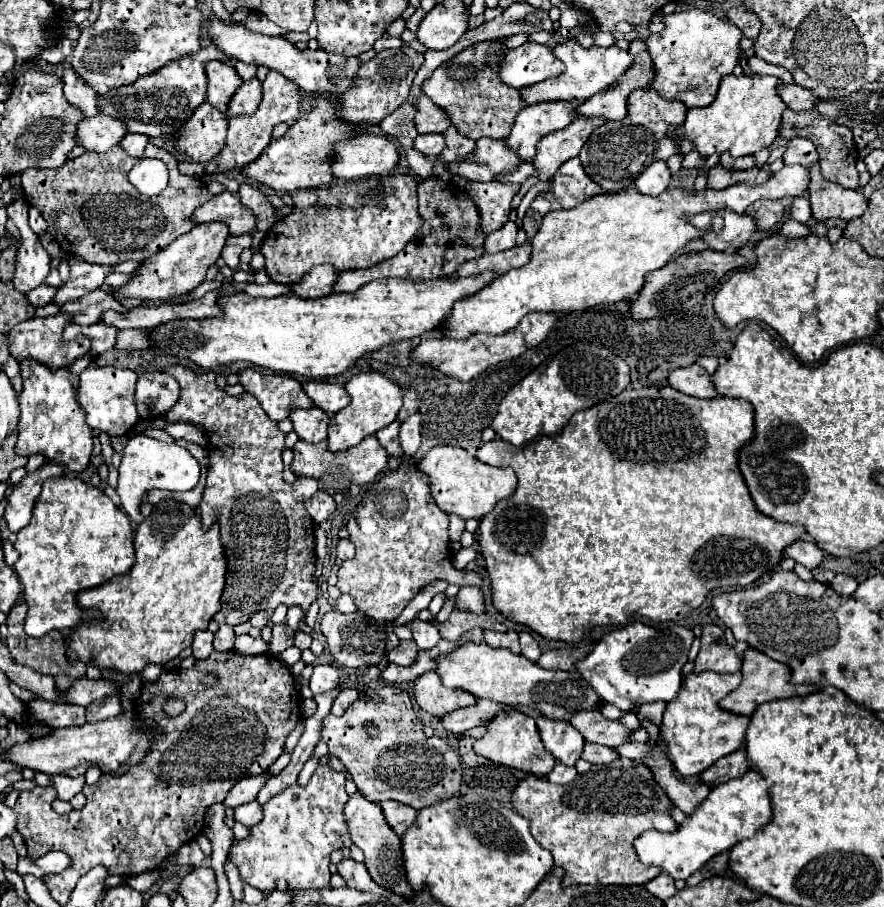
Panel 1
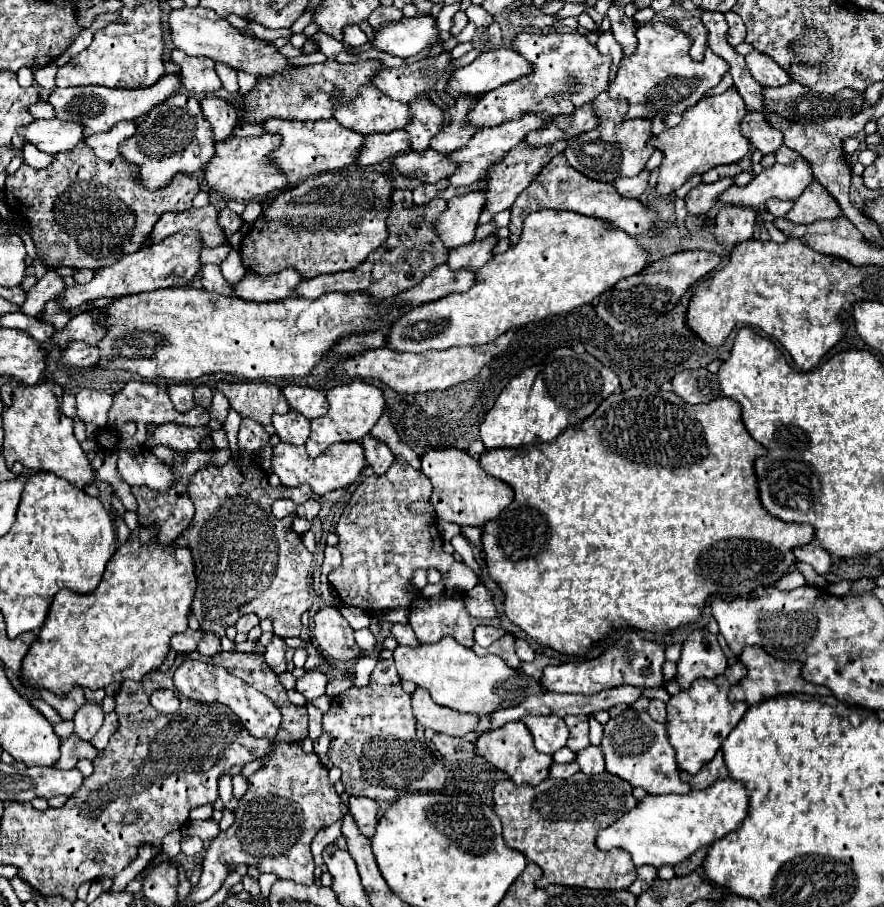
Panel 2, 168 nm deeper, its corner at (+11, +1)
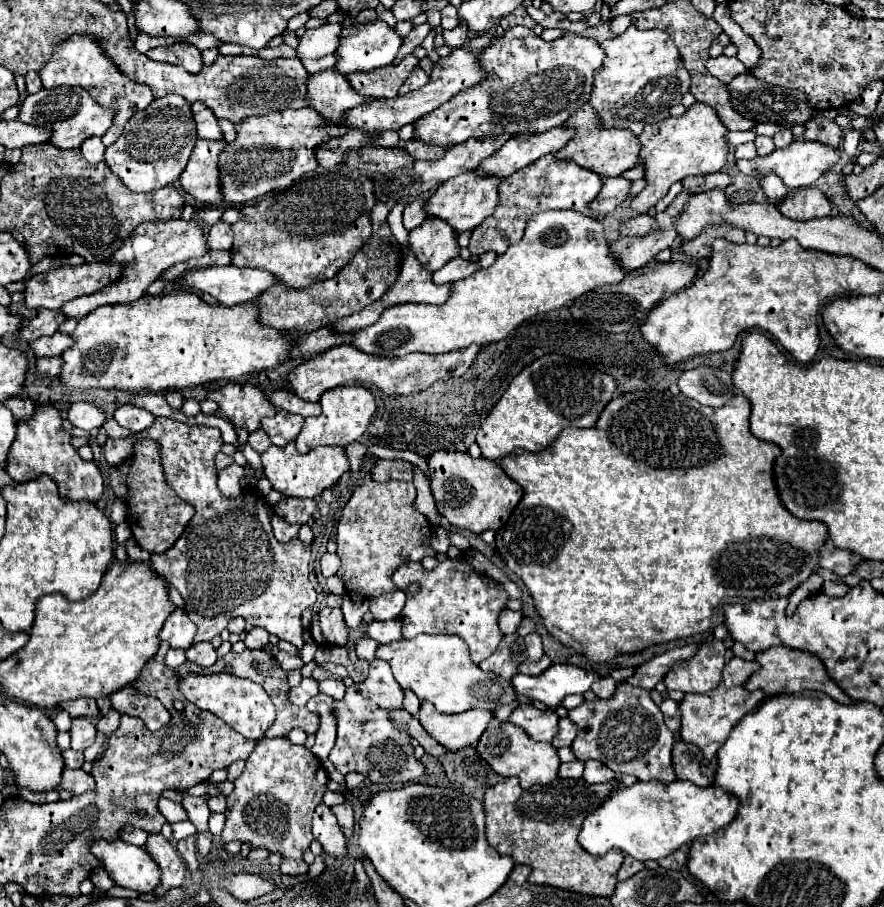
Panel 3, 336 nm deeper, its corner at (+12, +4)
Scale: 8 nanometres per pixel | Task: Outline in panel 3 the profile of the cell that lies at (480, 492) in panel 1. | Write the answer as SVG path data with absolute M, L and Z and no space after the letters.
M434 452L428 458L430 488L438 504L438 512L454 526L474 534L482 530L498 530L522 498L520 486L504 474L498 462L488 458L472 458L460 452Z

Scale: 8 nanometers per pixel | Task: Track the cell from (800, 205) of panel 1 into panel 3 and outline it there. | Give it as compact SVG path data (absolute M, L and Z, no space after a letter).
M768 174L766 178L762 178L760 186L762 186L764 194L768 196L768 202L772 202L772 204L778 204L788 196L788 188L776 174Z

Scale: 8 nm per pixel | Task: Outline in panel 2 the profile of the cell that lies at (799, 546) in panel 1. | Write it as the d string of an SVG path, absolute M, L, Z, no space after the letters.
M817 543L799 547L795 551L795 557L799 561L803 561L803 563L809 563L821 575L827 575L831 571L831 555L821 545L817 545Z

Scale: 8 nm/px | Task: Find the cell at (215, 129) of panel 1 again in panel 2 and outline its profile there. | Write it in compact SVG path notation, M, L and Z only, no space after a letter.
M175 93L141 117L135 135L121 143L119 153L127 163L139 169L139 185L147 191L157 191L167 187L177 173L191 175L205 167L213 155L213 143L213 133L201 115L199 101L189 93Z

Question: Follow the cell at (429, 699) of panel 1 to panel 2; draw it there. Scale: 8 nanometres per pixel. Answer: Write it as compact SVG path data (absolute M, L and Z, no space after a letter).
M419 687L413 693L413 713L417 723L421 723L423 727L429 727L435 733L451 737L465 737L467 733L475 731L479 723L477 715L449 711L447 707L437 707L429 691L423 691Z

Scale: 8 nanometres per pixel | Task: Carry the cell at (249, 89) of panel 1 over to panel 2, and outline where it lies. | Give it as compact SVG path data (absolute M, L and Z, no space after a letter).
M211 95L203 97L199 101L199 105L201 105L205 121L211 125L213 139L215 141L227 139L231 135L233 127L237 125L237 119L239 119L237 107L221 97L211 97Z

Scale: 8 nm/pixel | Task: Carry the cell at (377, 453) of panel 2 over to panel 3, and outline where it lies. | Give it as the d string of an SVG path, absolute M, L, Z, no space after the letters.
M376 460L372 468L372 480L386 482L386 480L412 480L412 464L404 460Z

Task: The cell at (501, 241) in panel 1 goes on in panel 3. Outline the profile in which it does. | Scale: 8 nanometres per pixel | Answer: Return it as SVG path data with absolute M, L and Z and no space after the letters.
M456 256L454 260L450 260L448 264L444 264L440 270L434 272L432 280L436 284L446 284L446 282L456 282L462 278L468 278L470 274L474 274L478 270L478 264L472 260L464 260L460 256Z

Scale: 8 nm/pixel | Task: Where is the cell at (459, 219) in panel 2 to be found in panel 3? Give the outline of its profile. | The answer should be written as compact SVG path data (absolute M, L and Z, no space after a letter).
M426 218L420 228L410 232L410 246L418 260L432 272L460 254L456 232L442 220L434 218Z

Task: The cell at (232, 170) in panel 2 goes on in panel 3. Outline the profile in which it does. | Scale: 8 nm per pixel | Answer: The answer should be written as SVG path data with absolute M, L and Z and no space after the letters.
M198 140L196 148L192 150L188 168L184 168L180 176L180 186L196 200L210 206L224 202L218 158L226 144L226 140Z

